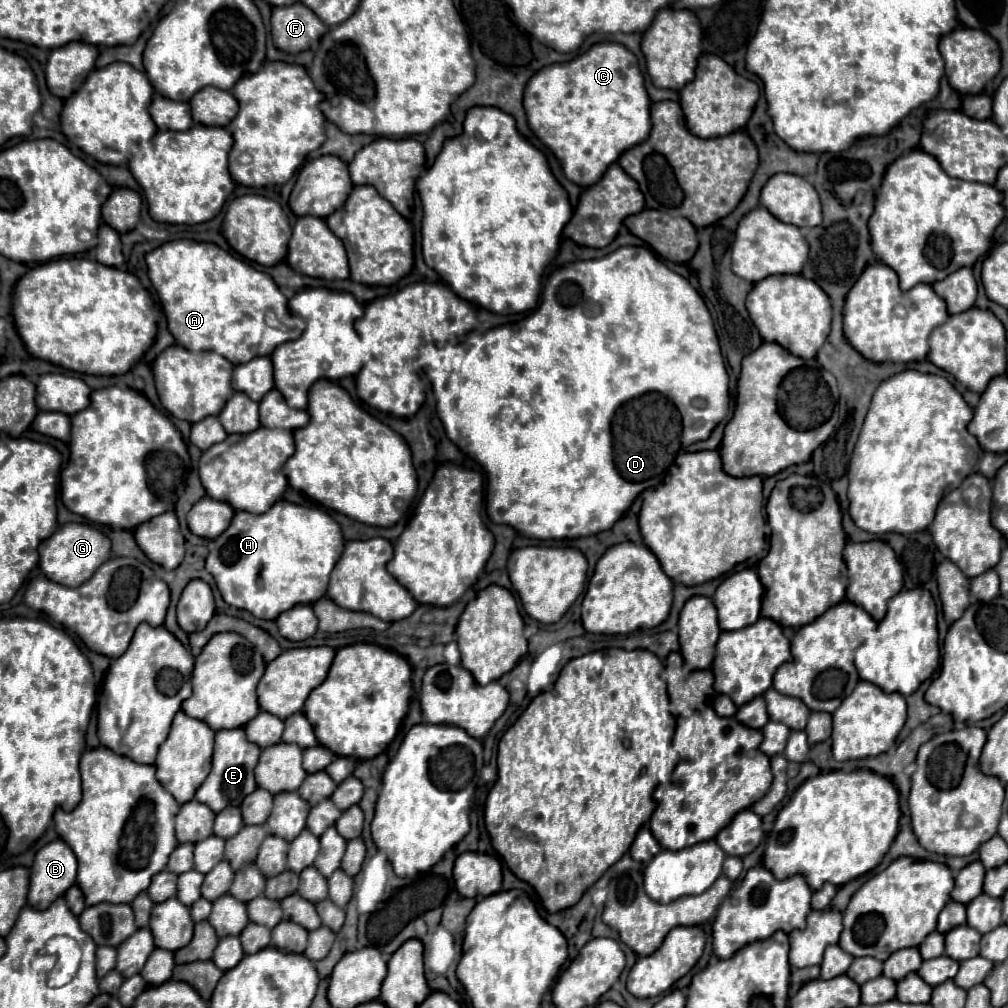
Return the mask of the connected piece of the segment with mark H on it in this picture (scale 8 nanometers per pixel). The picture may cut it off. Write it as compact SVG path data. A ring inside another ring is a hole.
M280 500L260 516L236 512L232 524L216 540L212 540L208 548L210 554L206 558L206 570L214 576L224 602L240 610L248 610L256 618L276 620L288 608L296 604L314 604L326 594L328 576L344 550L344 538L340 526L326 510Z

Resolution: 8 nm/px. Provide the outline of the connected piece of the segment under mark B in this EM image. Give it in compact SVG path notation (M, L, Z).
M54 840L36 852L28 906L34 910L46 910L72 884L76 884L76 856L64 840Z

